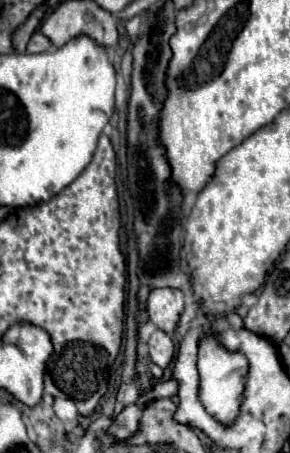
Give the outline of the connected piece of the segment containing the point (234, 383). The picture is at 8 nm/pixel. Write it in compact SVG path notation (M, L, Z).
M206 331L200 339L198 353L198 371L200 371L200 401L218 421L232 421L236 409L240 407L240 393L244 391L244 373L248 371L248 361L240 353L228 353L220 349L212 331Z

